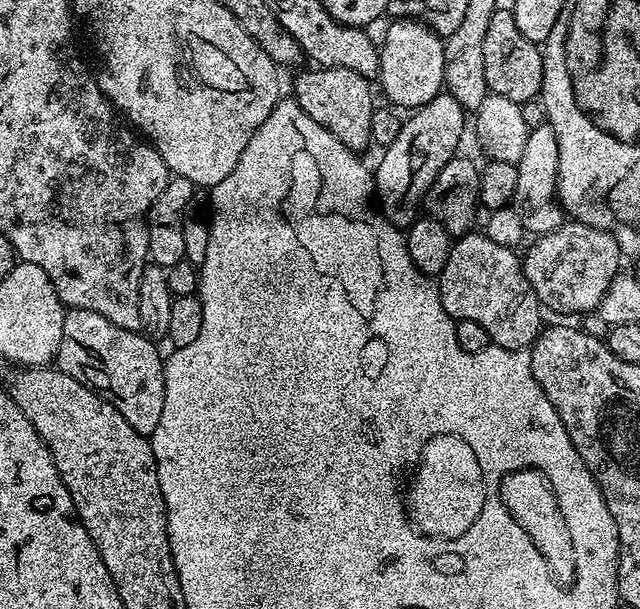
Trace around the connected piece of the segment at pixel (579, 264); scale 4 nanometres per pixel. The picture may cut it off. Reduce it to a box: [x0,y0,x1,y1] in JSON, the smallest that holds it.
[522,221,621,316]

